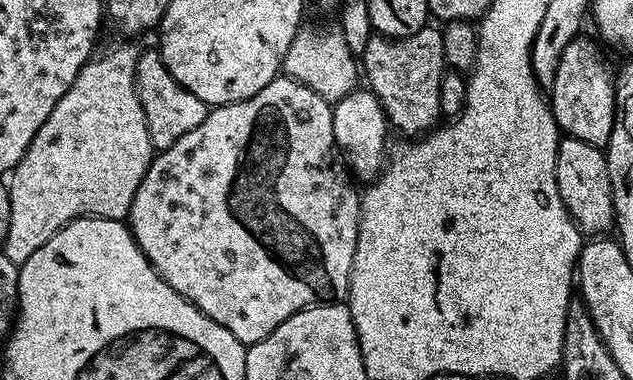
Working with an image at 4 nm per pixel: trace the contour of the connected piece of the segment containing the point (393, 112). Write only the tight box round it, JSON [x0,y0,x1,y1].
[359,25,447,137]

